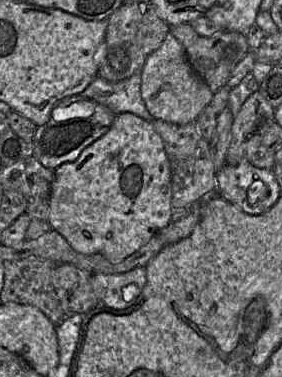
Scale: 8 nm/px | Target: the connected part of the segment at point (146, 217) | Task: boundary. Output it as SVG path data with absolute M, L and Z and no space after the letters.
M133 113L117 114L109 130L75 161L54 169L48 222L79 253L101 254L111 263L119 263L164 228L172 213L171 170L163 141L152 123Z

